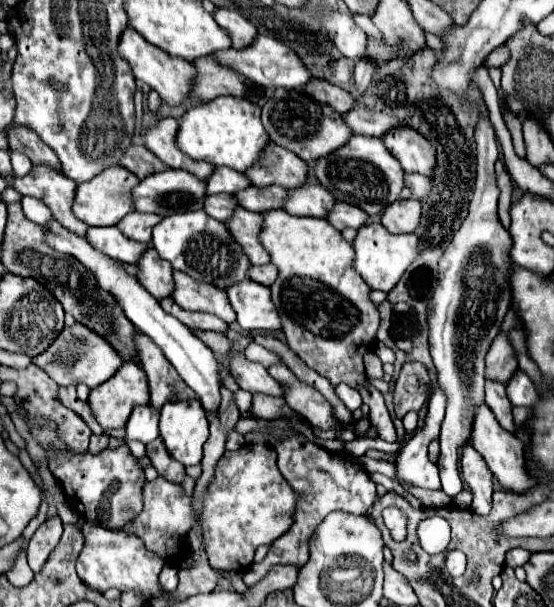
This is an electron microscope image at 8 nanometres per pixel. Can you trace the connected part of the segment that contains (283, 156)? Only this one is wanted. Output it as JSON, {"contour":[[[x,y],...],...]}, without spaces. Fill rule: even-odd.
{"contour":[[[269,142],[262,155],[262,159],[246,171],[246,177],[256,187],[280,185],[286,189],[296,189],[306,183],[308,165],[292,151]]]}

